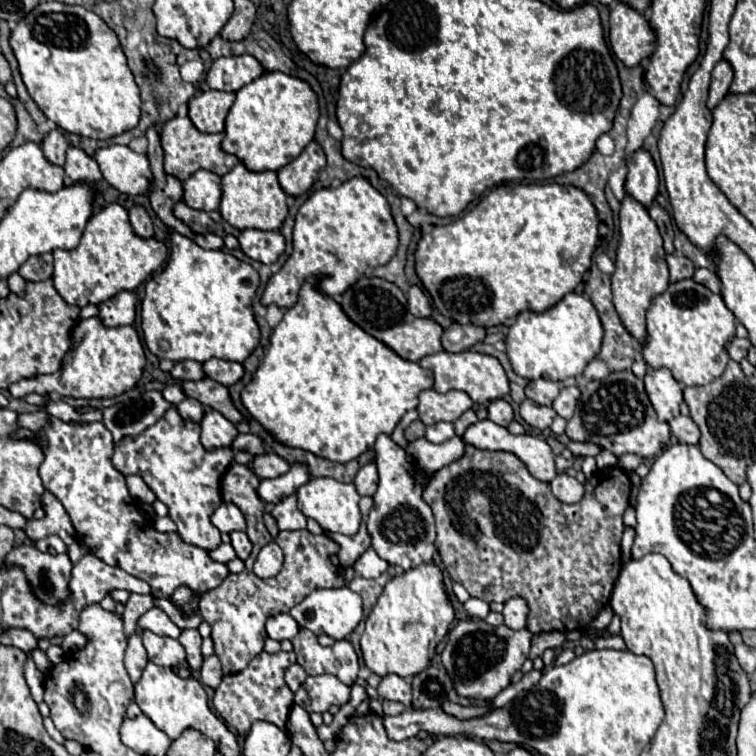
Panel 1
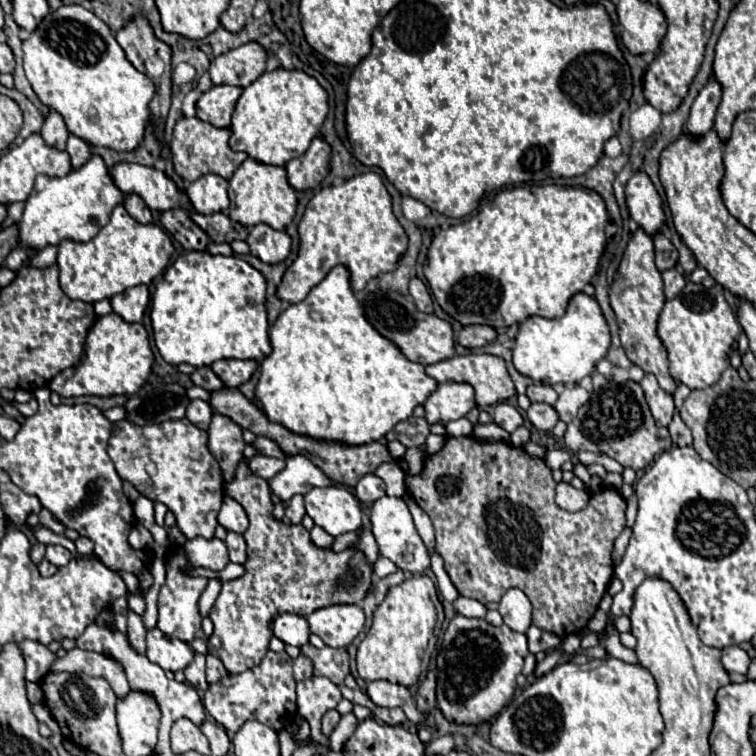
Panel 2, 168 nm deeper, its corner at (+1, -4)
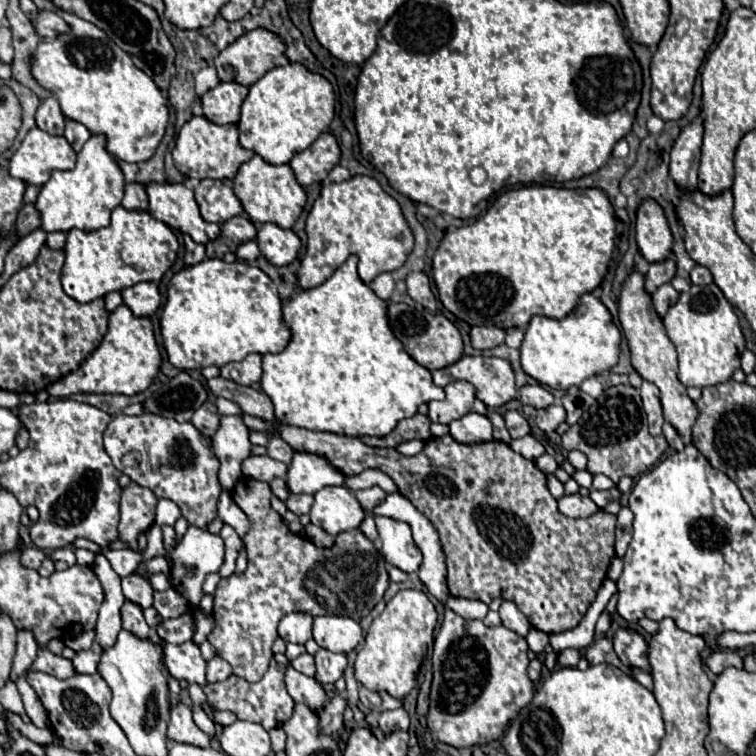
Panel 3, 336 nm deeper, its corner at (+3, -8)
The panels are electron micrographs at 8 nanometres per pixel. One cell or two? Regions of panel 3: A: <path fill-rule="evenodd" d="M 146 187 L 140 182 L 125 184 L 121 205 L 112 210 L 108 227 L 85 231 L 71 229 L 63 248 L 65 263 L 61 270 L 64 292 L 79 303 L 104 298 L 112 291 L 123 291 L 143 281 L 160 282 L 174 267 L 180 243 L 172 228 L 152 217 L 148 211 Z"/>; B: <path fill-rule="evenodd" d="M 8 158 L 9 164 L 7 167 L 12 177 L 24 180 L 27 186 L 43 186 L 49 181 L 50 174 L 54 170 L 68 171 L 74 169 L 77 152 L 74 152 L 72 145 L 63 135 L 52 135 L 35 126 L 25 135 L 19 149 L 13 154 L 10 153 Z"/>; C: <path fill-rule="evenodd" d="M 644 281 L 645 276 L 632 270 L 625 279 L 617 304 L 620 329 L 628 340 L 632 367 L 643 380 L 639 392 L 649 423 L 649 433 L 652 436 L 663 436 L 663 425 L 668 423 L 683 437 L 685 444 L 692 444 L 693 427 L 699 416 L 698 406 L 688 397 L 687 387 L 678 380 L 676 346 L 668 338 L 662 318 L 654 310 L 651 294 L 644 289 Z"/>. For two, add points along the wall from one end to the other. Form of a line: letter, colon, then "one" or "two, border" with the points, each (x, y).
A: two, border (121, 206), (130, 210), (147, 210)
B: one
C: two, border (643, 380), (649, 380), (658, 389), (661, 413), (665, 422)

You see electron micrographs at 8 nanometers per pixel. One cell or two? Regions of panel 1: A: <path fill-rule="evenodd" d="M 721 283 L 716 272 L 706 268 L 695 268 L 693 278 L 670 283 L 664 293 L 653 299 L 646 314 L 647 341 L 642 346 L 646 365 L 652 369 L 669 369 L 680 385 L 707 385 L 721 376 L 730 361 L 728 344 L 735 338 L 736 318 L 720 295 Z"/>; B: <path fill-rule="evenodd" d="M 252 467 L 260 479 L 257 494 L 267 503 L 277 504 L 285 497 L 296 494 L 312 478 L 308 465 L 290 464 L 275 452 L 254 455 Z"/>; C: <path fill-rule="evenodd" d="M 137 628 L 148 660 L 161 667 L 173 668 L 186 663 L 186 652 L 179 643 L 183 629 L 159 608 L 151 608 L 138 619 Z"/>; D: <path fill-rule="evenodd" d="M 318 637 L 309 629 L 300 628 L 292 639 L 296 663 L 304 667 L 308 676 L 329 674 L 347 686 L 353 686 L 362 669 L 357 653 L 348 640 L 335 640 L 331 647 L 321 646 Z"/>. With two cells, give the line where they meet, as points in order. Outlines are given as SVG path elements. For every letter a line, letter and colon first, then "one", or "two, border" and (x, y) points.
A: two, border (692, 279), (700, 284), (704, 284), (712, 292), (719, 294)
B: two, border (290, 464), (289, 468), (282, 474), (272, 478), (260, 479)
C: two, border (139, 630), (151, 630), (156, 634), (163, 634), (177, 639)
D: one

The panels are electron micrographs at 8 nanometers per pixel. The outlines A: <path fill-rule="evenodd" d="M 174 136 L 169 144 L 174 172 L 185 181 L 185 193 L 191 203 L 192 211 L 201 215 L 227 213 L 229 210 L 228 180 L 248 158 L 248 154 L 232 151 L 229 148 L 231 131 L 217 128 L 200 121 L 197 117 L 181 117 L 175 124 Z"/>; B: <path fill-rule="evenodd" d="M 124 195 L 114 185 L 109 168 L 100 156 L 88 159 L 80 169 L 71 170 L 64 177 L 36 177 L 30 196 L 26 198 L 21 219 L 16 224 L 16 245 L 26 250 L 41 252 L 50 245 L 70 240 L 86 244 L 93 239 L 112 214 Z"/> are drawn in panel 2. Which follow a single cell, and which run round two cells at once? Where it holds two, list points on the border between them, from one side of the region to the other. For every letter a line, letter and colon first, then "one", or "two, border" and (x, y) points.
A: two, border (227, 180), (219, 174), (210, 172), (201, 174), (186, 185)
B: one

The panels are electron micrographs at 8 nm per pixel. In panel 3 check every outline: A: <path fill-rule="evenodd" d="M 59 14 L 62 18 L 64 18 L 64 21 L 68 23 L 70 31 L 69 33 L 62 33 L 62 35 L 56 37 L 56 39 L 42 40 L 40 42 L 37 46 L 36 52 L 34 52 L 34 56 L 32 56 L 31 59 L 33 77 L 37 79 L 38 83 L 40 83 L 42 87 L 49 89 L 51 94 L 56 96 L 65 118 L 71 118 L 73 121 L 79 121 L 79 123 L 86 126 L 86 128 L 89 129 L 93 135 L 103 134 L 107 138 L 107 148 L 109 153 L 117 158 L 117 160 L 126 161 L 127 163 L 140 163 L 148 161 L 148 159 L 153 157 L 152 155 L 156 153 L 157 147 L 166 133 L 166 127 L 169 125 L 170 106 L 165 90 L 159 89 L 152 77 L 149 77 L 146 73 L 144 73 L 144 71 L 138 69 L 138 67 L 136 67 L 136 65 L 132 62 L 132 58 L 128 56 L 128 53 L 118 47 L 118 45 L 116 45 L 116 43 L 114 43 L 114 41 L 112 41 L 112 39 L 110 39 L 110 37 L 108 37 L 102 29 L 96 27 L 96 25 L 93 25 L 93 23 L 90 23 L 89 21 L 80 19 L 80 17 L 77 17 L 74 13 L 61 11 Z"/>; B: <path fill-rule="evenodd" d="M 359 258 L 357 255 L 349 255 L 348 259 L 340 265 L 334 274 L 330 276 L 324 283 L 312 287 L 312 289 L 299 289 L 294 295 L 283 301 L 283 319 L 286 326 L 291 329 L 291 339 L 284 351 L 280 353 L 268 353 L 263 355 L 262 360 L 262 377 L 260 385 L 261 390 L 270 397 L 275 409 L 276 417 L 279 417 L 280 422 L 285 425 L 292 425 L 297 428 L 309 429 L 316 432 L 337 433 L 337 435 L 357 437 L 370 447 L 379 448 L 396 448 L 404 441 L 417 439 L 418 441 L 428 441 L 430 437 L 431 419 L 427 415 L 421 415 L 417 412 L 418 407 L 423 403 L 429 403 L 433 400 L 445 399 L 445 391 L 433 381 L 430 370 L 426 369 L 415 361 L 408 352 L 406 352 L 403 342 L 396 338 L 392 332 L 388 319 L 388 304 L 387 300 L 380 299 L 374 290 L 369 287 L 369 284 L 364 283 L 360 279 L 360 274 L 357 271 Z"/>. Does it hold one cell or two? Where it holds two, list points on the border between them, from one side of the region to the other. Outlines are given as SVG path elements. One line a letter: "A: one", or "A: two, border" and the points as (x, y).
A: one
B: two, border (416, 411), (411, 416), (403, 418), (383, 436), (359, 435), (357, 437)

